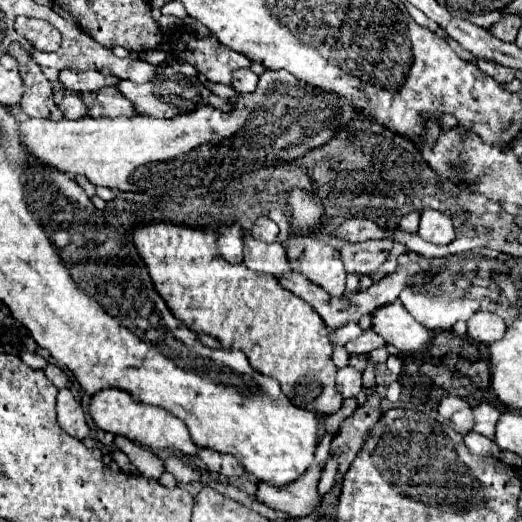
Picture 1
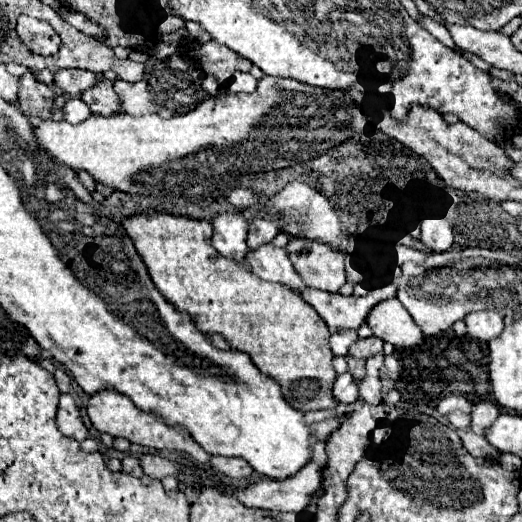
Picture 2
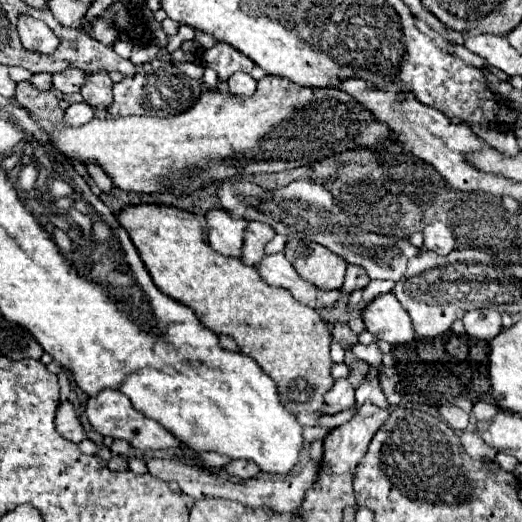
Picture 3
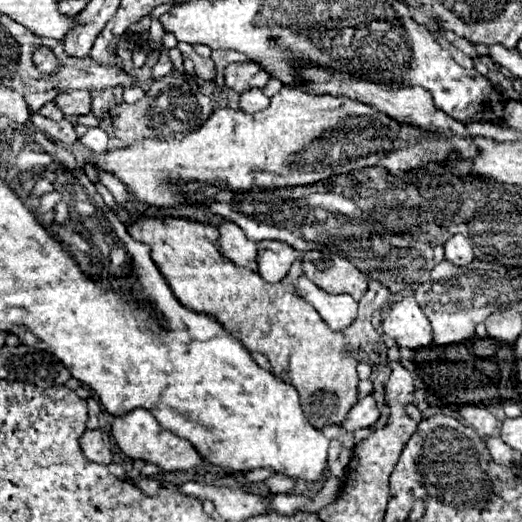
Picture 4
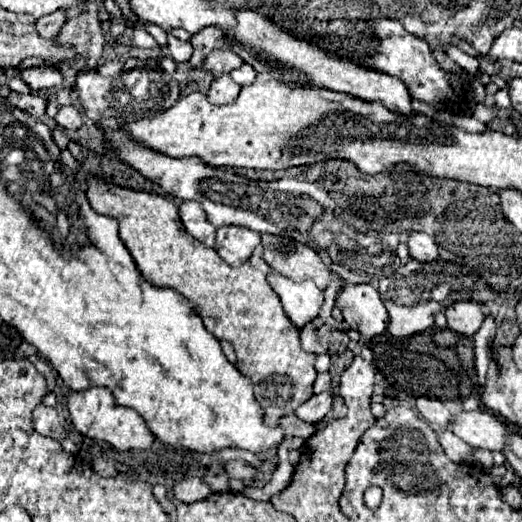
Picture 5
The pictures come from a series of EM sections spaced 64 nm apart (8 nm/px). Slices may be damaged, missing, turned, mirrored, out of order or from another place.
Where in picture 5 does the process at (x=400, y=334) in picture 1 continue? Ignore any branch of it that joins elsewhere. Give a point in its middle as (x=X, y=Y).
(x=362, y=308)

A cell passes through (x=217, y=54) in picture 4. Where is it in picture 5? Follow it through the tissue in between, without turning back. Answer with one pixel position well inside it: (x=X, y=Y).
(x=268, y=50)

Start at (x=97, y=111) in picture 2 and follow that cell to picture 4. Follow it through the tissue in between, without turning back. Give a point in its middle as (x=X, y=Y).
(x=102, y=101)

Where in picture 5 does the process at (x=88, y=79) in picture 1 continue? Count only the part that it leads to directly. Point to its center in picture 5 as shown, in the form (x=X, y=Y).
(x=46, y=77)

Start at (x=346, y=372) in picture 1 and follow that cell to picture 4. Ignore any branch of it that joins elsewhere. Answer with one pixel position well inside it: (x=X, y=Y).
(x=366, y=414)

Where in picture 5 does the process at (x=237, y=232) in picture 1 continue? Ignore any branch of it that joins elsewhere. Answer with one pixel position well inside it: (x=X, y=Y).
(x=193, y=218)

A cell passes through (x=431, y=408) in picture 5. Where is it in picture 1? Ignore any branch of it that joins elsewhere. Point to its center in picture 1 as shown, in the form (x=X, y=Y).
(x=464, y=420)

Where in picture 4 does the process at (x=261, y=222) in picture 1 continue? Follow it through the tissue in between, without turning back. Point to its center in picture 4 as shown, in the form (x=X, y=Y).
(x=274, y=257)

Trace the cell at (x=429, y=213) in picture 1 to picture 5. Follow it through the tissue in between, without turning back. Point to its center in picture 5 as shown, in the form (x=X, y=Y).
(x=423, y=248)

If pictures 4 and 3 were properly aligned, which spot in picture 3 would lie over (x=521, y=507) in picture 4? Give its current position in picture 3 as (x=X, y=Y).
(x=489, y=504)

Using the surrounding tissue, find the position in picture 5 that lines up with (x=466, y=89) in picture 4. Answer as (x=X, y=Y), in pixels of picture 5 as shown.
(x=439, y=83)

